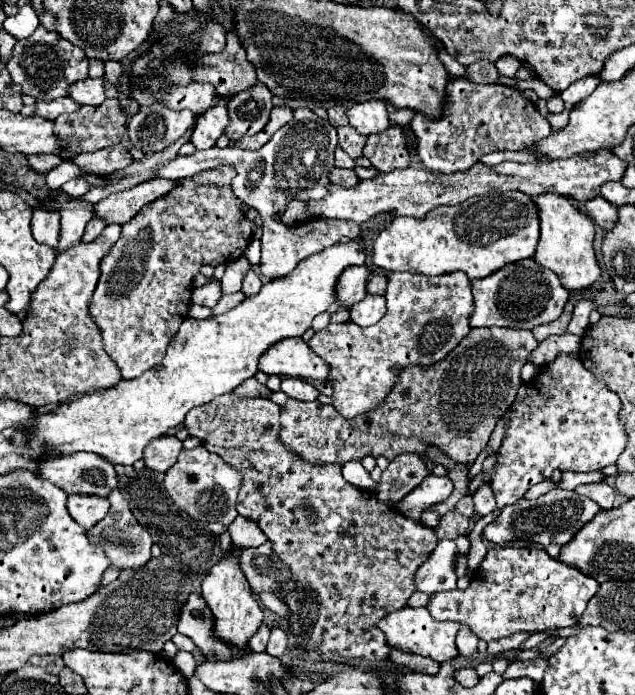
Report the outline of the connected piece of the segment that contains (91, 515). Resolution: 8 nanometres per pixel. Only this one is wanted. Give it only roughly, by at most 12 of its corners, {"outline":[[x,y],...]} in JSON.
{"outline":[[71,495],[69,515],[91,529],[109,511],[109,501]]}

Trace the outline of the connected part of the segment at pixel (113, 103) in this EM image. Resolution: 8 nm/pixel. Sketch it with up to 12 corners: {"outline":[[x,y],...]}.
{"outline":[[117,99],[57,117],[59,155],[121,143],[127,113]]}

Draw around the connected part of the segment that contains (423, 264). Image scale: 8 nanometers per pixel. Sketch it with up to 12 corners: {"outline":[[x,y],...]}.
{"outline":[[517,191],[397,217],[385,271],[475,281],[533,257],[539,217]]}

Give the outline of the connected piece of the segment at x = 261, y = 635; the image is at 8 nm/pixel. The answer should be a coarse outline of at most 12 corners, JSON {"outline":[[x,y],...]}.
{"outline":[[269,627],[261,629],[251,637],[251,651],[265,651],[269,641]]}

